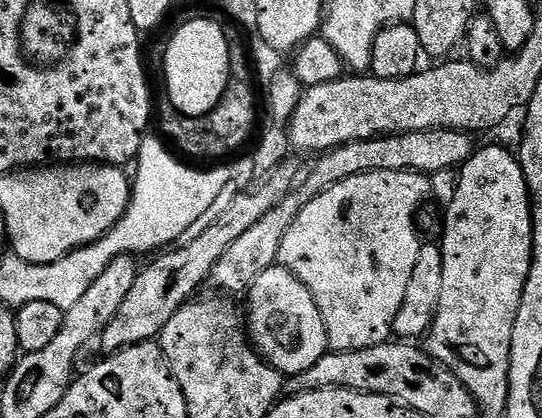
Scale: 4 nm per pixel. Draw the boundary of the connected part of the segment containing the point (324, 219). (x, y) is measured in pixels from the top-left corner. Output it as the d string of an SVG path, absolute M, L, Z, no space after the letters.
M371 172L346 178L346 182L338 182L338 186L330 186L330 190L318 194L318 198L294 218L294 226L286 230L279 263L310 290L328 331L331 351L366 350L393 339L393 324L402 310L422 245L422 239L416 233L416 211L432 192L428 180L431 179L422 172Z

